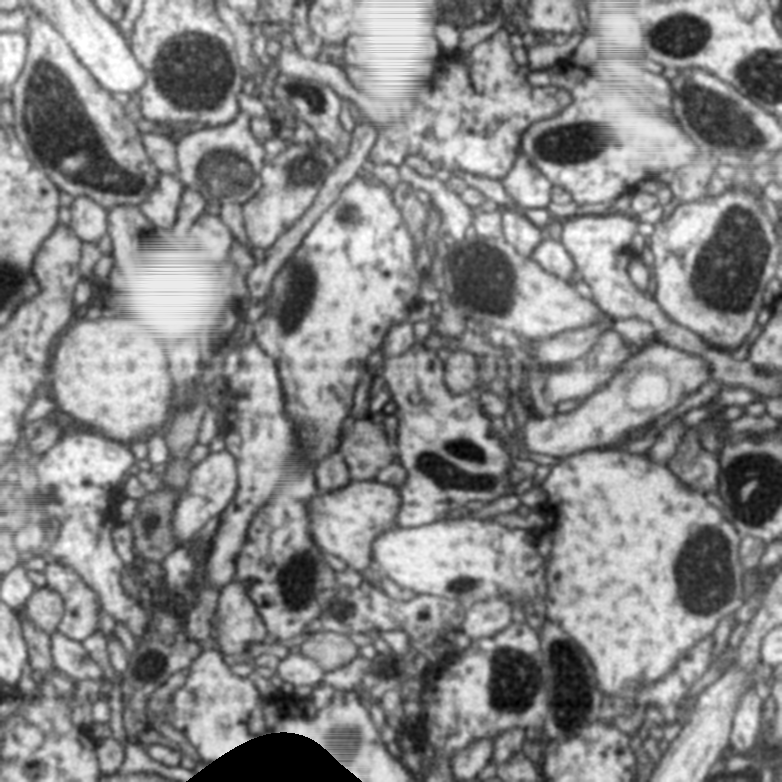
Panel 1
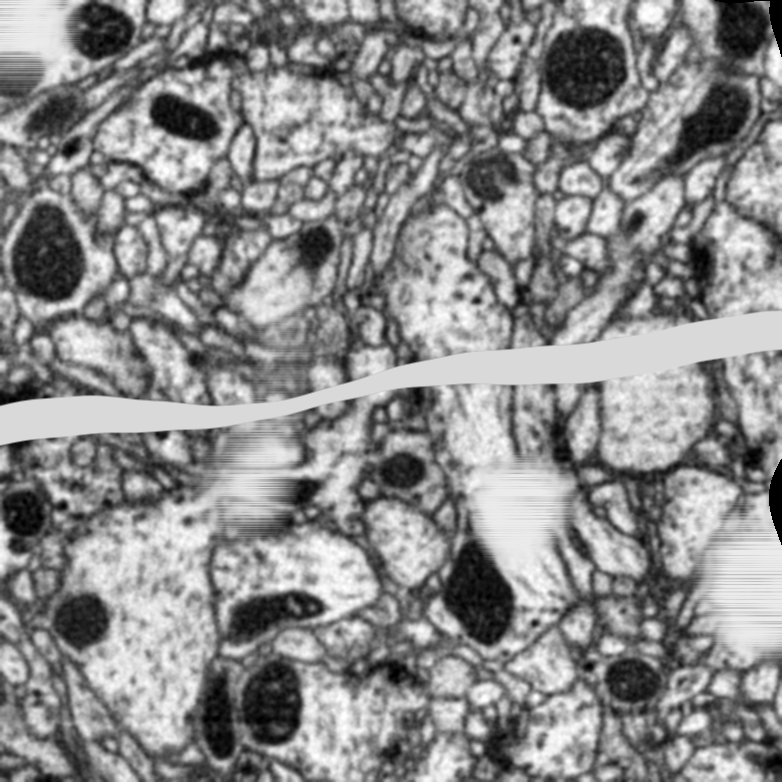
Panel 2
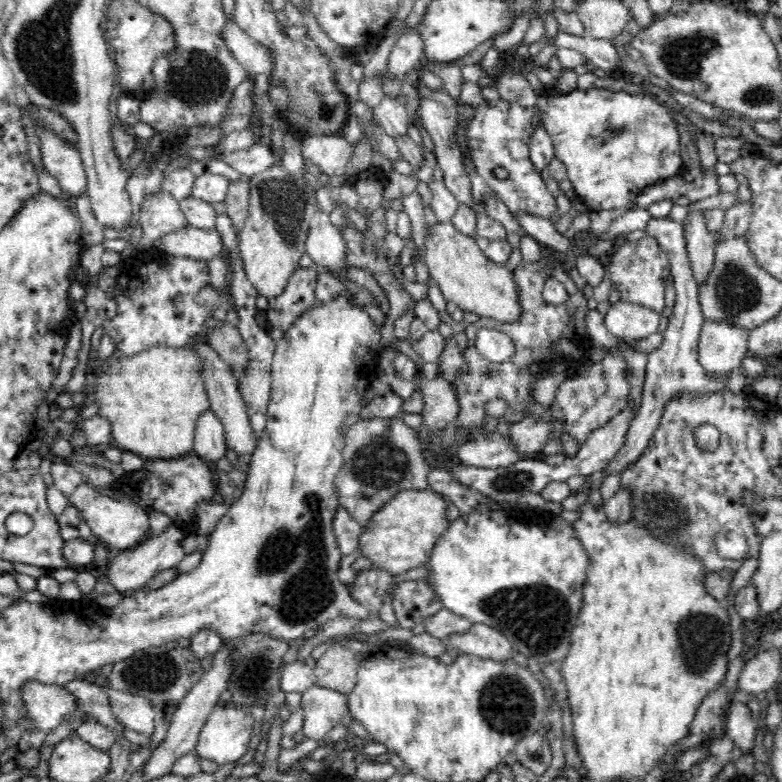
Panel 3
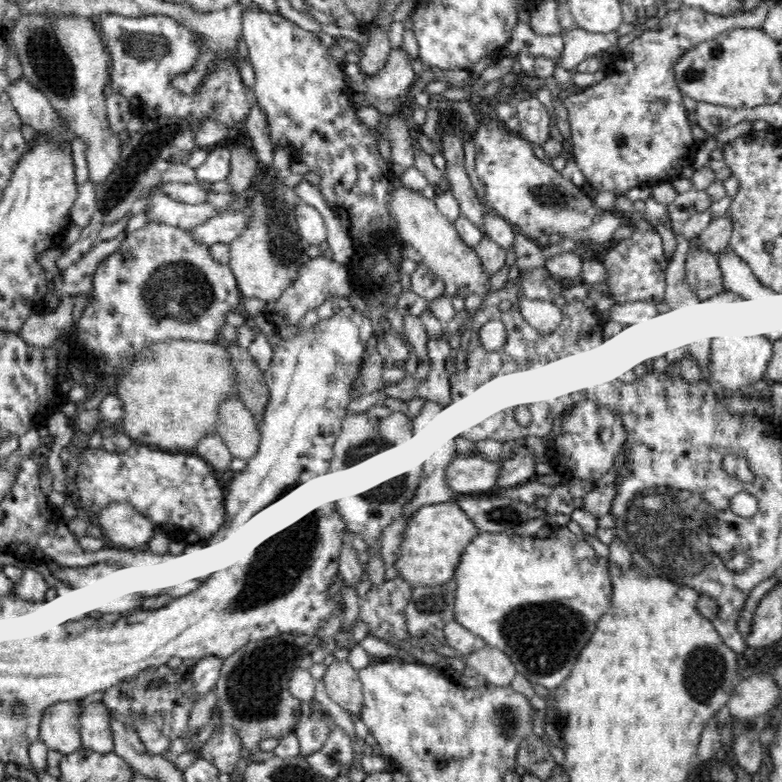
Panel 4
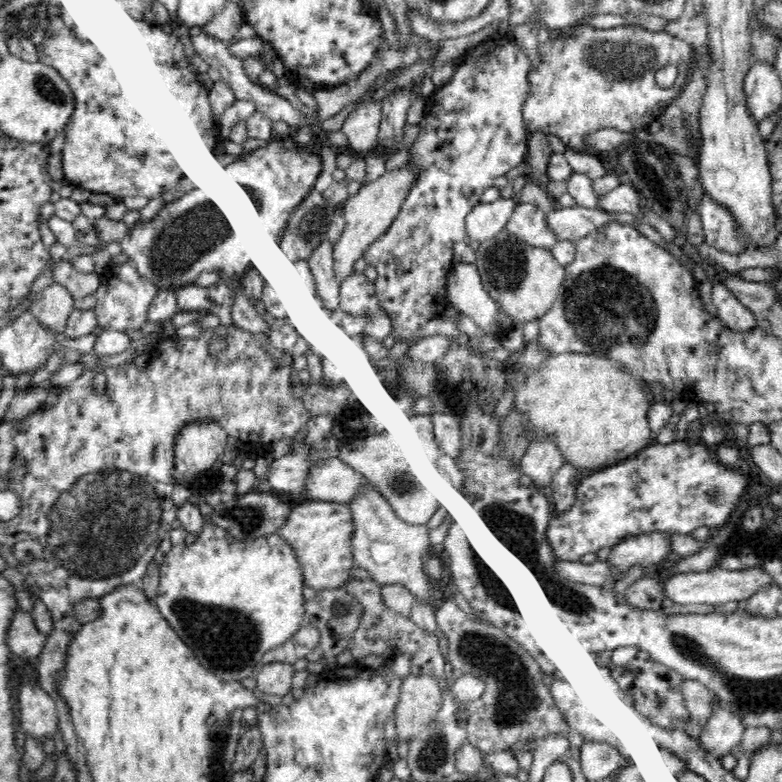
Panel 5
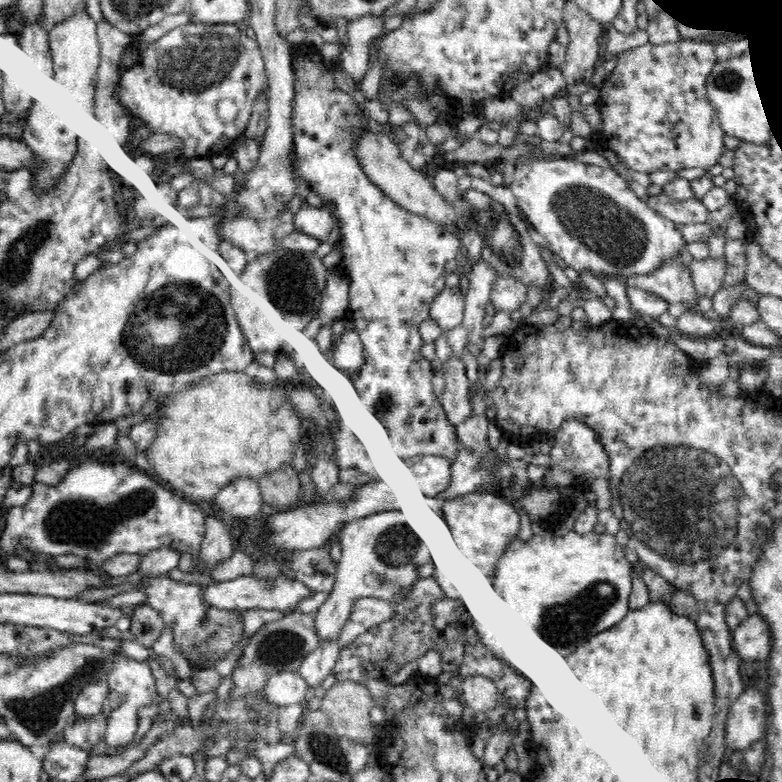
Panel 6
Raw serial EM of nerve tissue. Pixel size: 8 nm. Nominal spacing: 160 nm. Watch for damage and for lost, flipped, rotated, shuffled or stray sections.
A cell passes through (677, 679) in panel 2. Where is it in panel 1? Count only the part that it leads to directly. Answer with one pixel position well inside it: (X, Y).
(70, 657)

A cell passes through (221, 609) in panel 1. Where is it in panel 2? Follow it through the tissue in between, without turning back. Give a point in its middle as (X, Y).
(548, 664)

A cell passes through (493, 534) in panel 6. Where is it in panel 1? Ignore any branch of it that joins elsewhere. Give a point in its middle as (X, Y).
(344, 523)

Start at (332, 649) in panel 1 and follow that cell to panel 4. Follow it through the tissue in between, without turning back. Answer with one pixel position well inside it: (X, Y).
(341, 680)

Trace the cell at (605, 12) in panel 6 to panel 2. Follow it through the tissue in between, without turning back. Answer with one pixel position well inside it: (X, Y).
(167, 8)

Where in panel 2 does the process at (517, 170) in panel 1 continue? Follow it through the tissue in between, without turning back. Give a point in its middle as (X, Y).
(241, 153)

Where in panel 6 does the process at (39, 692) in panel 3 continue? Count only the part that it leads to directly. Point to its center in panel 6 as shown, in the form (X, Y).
(64, 764)

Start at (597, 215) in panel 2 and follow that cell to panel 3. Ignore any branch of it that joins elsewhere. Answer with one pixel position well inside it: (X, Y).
(196, 244)

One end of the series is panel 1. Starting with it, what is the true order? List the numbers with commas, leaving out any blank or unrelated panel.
1, 2, 3, 4, 5, 6

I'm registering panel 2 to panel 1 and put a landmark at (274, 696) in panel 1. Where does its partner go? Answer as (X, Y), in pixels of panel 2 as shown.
(509, 714)

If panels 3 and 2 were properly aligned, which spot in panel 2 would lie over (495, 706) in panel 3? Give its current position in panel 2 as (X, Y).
(288, 721)

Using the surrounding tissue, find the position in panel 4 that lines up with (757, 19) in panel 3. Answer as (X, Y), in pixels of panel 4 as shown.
(755, 14)

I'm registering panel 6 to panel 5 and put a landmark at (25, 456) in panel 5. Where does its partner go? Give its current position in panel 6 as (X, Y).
(762, 429)

